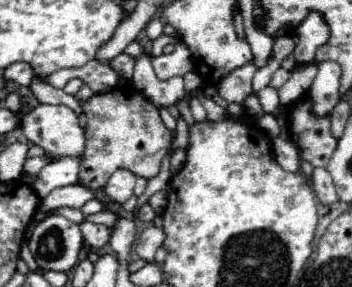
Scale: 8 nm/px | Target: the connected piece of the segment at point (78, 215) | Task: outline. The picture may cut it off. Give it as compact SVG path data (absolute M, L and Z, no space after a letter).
M68 207L54 210L50 212L49 215L63 215L68 220L70 220L71 222L75 224L80 224L85 220L85 217L80 209L68 208Z

